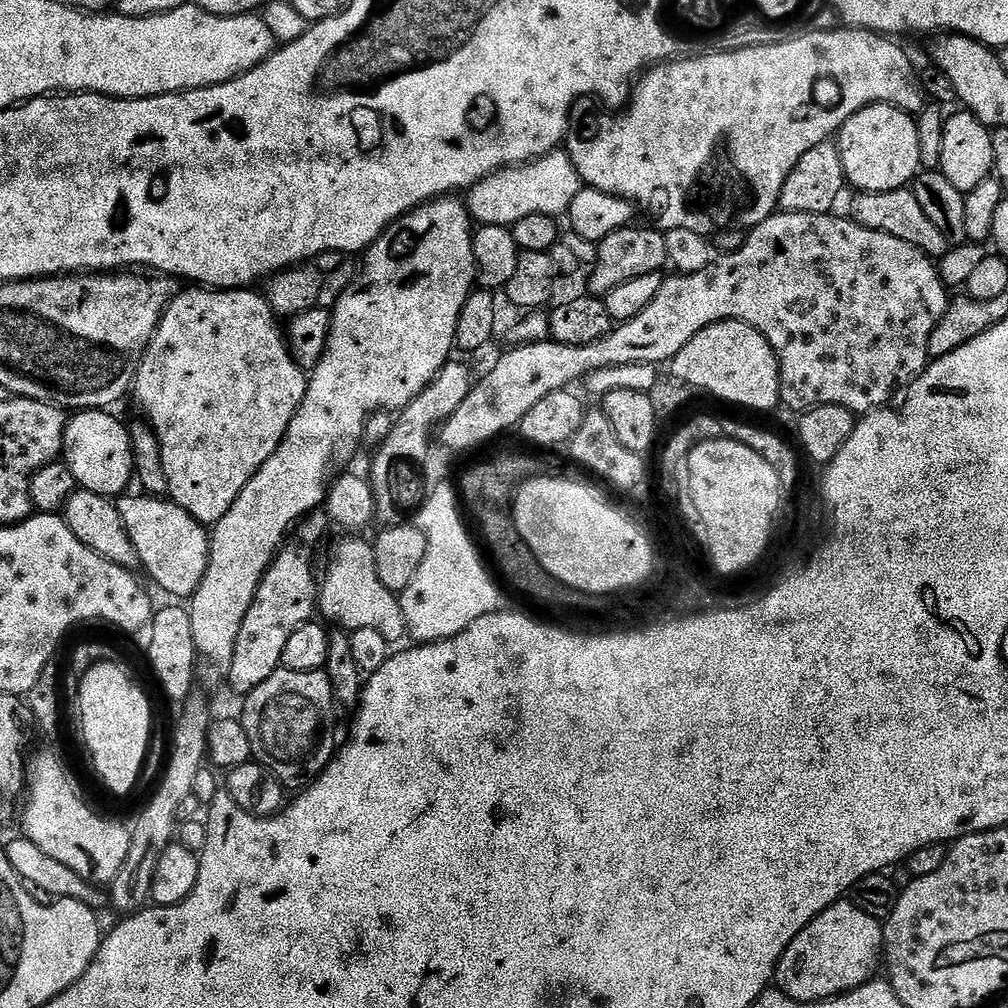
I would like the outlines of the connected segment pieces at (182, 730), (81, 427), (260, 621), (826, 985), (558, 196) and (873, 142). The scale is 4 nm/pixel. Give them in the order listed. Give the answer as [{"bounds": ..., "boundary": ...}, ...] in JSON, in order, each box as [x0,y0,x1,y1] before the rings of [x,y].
[{"bounds":[110,694,213,914],"boundary":[[[193,694],[183,701],[182,708],[184,713],[180,716],[180,725],[176,728],[176,733],[172,736],[172,757],[168,760],[168,769],[164,772],[164,781],[160,784],[160,789],[152,796],[152,801],[141,810],[136,816],[136,821],[130,824],[132,837],[130,838],[130,854],[126,854],[126,862],[122,862],[122,870],[112,880],[110,885],[110,904],[120,911],[120,914],[131,914],[140,911],[149,903],[152,894],[152,883],[154,882],[154,866],[158,866],[158,858],[162,850],[166,850],[168,844],[173,843],[174,837],[178,832],[178,823],[175,815],[181,801],[187,795],[197,791],[196,779],[200,776],[200,767],[206,764],[208,755],[208,727],[212,725],[213,713],[208,713],[208,704],[199,694]]]},{"bounds":[63,410,133,498],"boundary":[[[80,410],[69,419],[64,435],[63,463],[74,474],[77,485],[85,492],[93,492],[99,496],[119,498],[129,491],[128,483],[133,483],[132,467],[132,434],[131,431],[113,413],[108,410]]]},{"bounds":[226,544,318,698],"boundary":[[[290,544],[276,553],[258,586],[258,594],[254,594],[250,610],[246,610],[246,618],[242,618],[242,630],[238,630],[238,642],[234,642],[234,662],[230,662],[226,681],[227,687],[237,692],[237,697],[243,698],[258,690],[270,674],[280,669],[282,649],[290,634],[317,615],[318,572],[316,576],[312,569],[312,552],[304,544]]]},{"bounds":[774,898,884,1006],"boundary":[[[845,898],[831,904],[818,918],[811,920],[804,929],[790,942],[788,949],[776,967],[774,984],[779,991],[791,998],[802,1002],[805,1006],[815,1005],[818,1000],[830,1000],[833,996],[842,996],[846,992],[853,992],[877,975],[876,967],[881,967],[884,950],[884,929],[881,921],[870,918],[866,910],[858,910],[851,899]]]},{"bounds":[466,150,581,228],"boundary":[[[557,150],[529,160],[527,164],[497,168],[486,179],[478,181],[466,196],[468,215],[477,225],[503,228],[522,222],[529,214],[560,218],[567,213],[570,202],[574,202],[574,194],[578,194],[581,187],[580,175],[567,151]]]},{"bounds":[838,104,921,192],"boundary":[[[870,104],[840,127],[838,143],[844,179],[861,192],[889,192],[908,188],[921,171],[915,119],[895,104]]]}]

